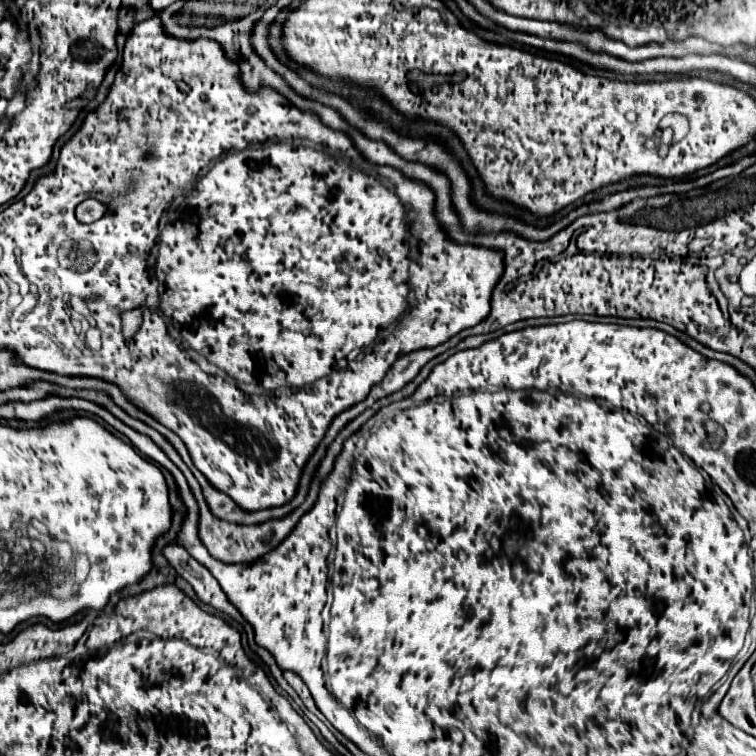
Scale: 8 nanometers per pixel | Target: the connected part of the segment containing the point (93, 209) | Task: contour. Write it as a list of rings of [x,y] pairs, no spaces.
[[[85,199],[85,203],[79,203],[75,207],[75,217],[79,223],[95,223],[107,213],[109,213],[107,203],[99,201],[99,199]]]

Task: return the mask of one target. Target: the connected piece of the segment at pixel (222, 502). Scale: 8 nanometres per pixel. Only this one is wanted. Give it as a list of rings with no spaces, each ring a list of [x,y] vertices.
[[[201,473],[201,489],[209,503],[209,509],[213,509],[213,515],[217,515],[219,519],[229,519],[231,523],[245,523],[245,525],[265,521],[265,515],[261,515],[261,511],[243,511],[241,507],[237,507],[237,503],[233,503],[229,495],[217,491],[203,473]]]

